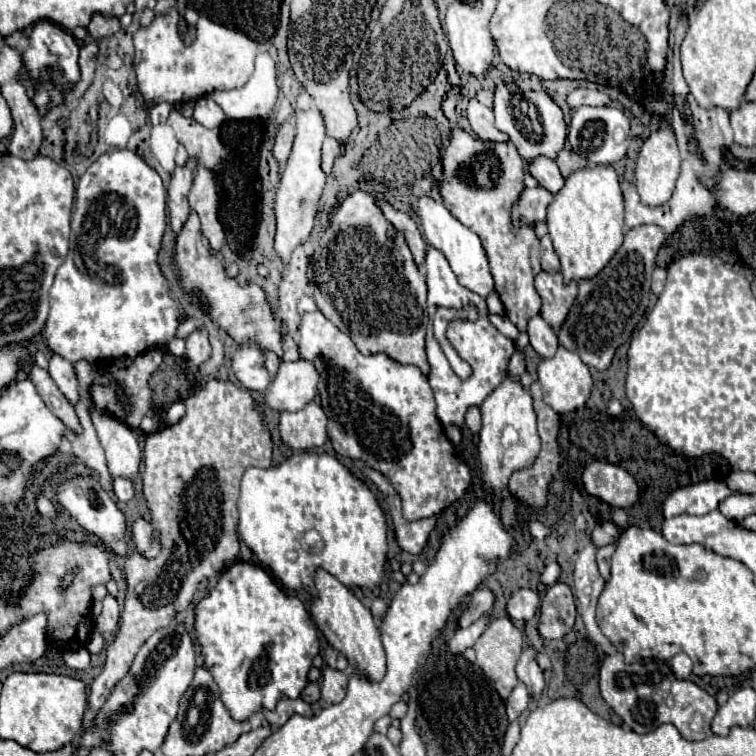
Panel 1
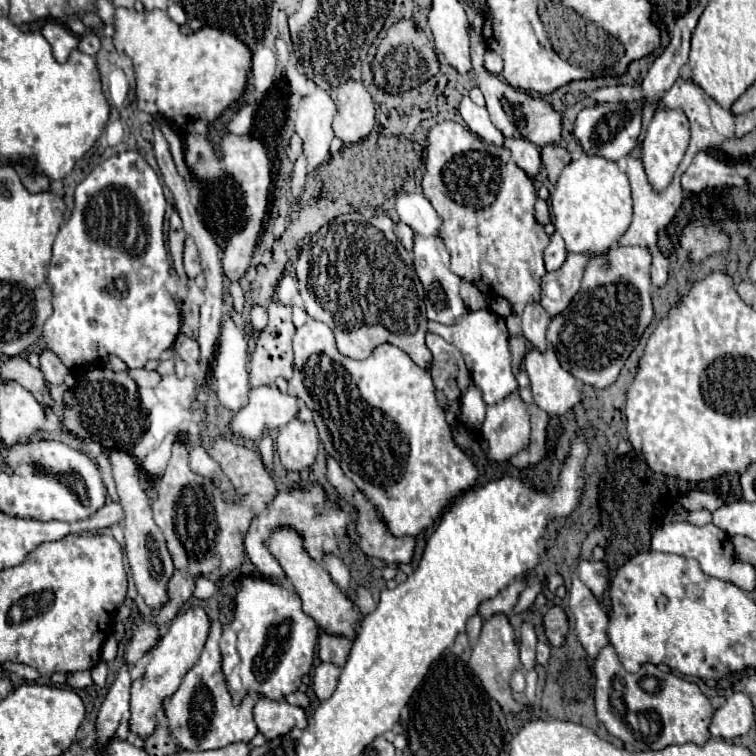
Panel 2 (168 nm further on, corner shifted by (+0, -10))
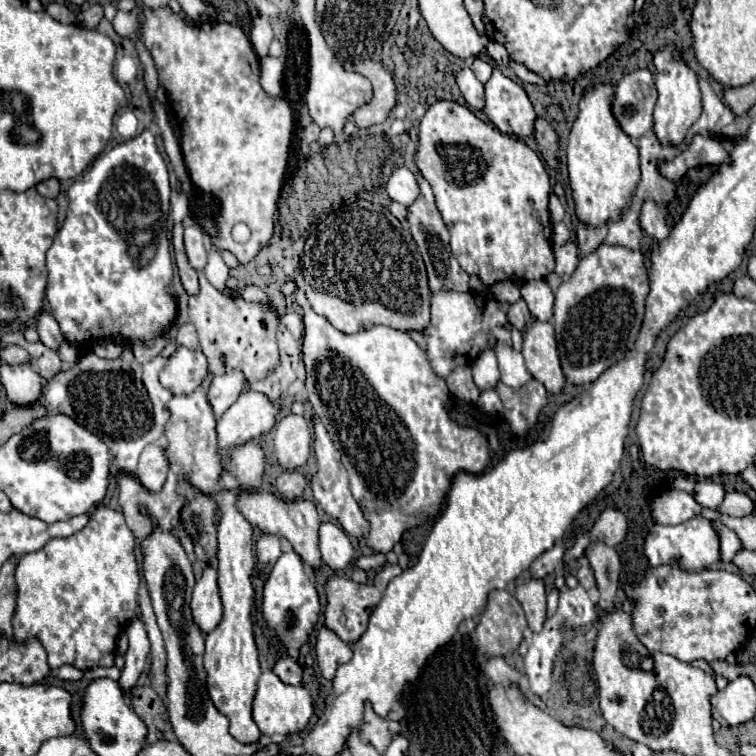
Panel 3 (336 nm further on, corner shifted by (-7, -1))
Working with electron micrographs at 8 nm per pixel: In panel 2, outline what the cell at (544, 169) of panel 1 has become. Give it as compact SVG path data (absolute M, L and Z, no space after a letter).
M505 138L503 146L513 154L513 160L519 168L523 168L529 176L539 174L541 170L541 154L535 144L525 138Z

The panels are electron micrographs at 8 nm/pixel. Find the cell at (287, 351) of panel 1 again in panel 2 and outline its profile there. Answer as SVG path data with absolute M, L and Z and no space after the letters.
M259 304L251 306L251 324L257 332L261 332L265 328L265 324L268 324L268 314L265 306L259 306Z

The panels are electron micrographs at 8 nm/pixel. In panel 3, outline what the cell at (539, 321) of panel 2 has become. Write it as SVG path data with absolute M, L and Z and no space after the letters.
M526 281L520 287L520 293L522 293L522 299L526 301L526 305L528 305L534 319L552 321L554 293L546 285L546 281Z

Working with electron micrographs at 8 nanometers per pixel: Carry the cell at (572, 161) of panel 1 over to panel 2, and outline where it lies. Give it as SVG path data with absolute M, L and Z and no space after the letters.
M545 144L545 146L541 148L541 160L543 160L543 166L545 166L545 170L547 170L549 182L551 182L551 186L553 186L553 184L557 182L561 170L565 168L565 164L569 164L571 154L569 154L565 148L557 146L557 144Z

